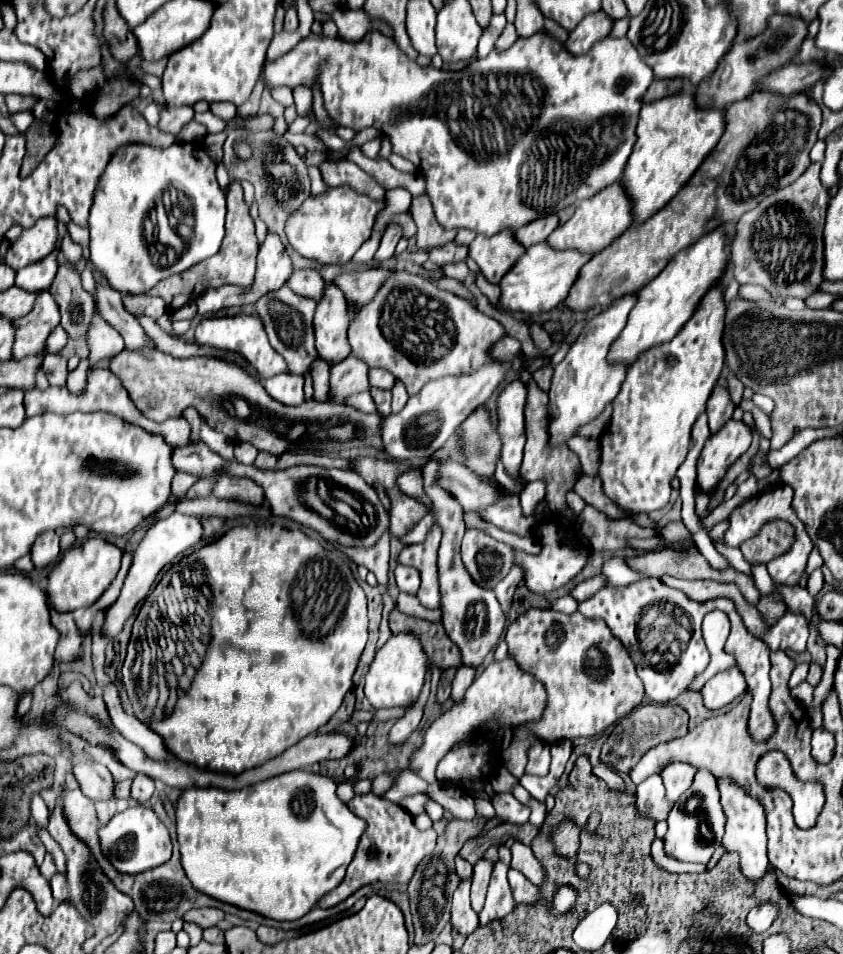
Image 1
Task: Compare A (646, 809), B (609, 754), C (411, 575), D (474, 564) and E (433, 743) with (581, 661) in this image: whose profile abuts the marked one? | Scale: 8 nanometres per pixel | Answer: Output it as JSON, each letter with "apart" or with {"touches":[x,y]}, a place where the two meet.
{"A":"apart","B":{"touches":[629,712]},"C":"apart","D":"apart","E":{"touches":[538,681]}}

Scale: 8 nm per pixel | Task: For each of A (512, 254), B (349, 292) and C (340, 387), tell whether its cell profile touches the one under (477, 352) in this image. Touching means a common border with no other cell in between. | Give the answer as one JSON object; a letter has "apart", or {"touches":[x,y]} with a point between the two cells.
{"A":"apart","B":{"touches":[377,291]},"C":{"touches":[361,358]}}

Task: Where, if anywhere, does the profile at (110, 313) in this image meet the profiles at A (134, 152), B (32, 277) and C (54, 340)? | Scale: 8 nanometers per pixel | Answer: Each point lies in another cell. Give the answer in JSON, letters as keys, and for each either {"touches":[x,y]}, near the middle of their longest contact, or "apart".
{"A":{"touches":[113,288]},"B":"apart","C":"apart"}

